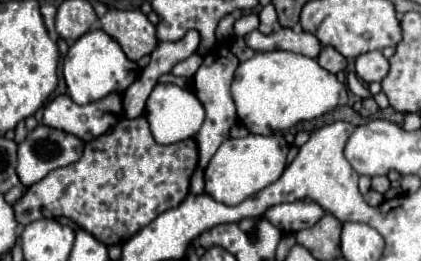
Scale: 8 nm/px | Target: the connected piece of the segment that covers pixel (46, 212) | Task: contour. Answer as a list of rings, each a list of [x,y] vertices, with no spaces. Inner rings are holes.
[[[144,117],[122,119],[110,135],[100,135],[86,143],[84,155],[78,163],[54,169],[40,183],[26,189],[24,197],[16,203],[16,219],[20,225],[28,225],[42,217],[66,217],[78,227],[92,233],[104,245],[122,245],[160,213],[180,205],[190,189],[190,177],[198,163],[196,139],[184,139],[176,145],[158,145],[150,133]]]

